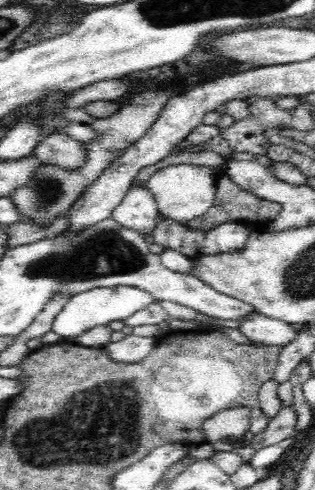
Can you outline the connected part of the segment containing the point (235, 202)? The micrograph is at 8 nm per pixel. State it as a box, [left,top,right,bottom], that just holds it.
[186,173,282,232]

